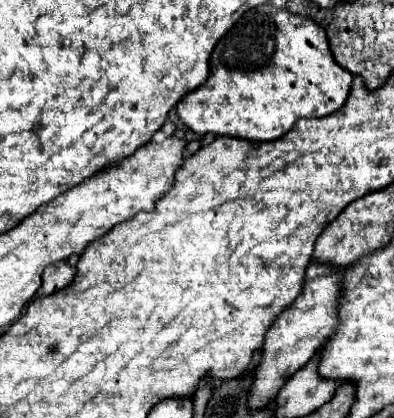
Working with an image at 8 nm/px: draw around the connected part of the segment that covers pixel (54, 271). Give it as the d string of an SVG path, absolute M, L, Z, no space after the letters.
M56 262L52 266L48 266L42 274L42 294L52 294L54 290L60 290L60 284L70 284L74 280L76 268L70 266L68 262Z

